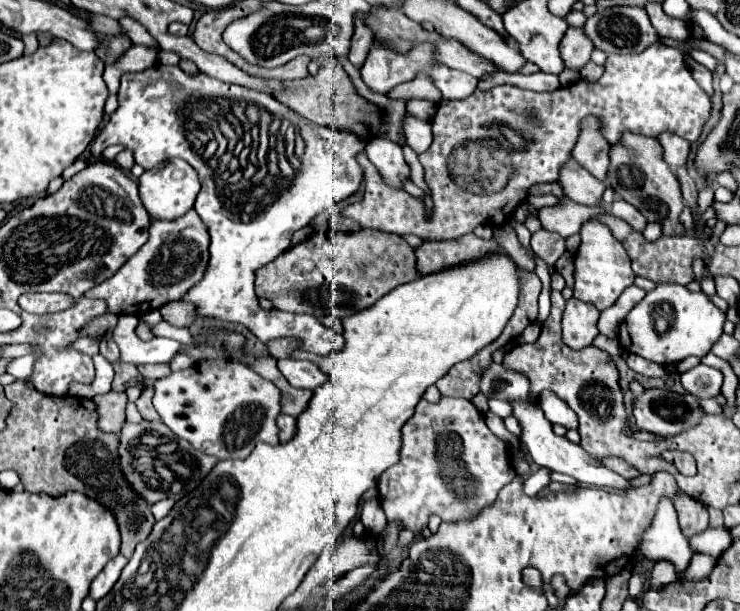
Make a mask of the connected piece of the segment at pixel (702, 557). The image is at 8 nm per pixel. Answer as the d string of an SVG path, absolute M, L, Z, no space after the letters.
M695 554L685 570L685 578L687 580L703 580L707 578L707 574L711 574L713 566L715 566L717 558L709 556L709 554Z

